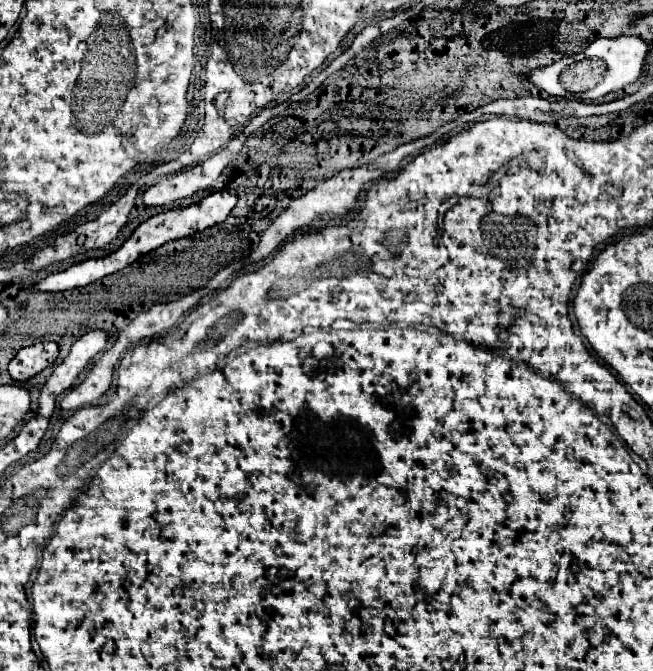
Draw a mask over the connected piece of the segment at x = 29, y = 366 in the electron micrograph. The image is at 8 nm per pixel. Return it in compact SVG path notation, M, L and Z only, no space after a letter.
M37 342L21 348L17 356L9 362L9 374L17 382L25 382L51 366L59 356L59 346L55 342Z

